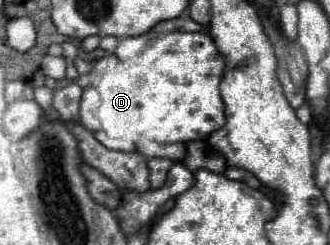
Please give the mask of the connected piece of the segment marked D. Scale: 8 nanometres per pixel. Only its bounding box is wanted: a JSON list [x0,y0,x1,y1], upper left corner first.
[78,33,224,143]

